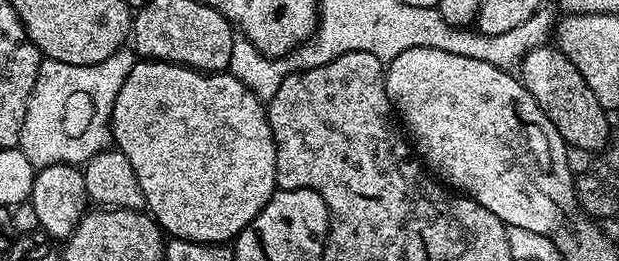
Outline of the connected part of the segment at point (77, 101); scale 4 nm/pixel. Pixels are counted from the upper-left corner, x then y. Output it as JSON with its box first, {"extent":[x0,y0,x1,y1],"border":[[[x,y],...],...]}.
{"extent":[18,46,137,169],"border":[[[124,46],[114,52],[105,62],[93,66],[69,66],[69,62],[57,62],[44,59],[39,65],[37,82],[33,86],[33,94],[27,103],[25,122],[21,126],[18,149],[29,158],[35,169],[53,166],[54,164],[74,164],[82,166],[98,152],[105,152],[112,147],[111,115],[113,102],[117,102],[117,90],[129,78],[129,70],[137,63],[137,56],[130,47]]]}

